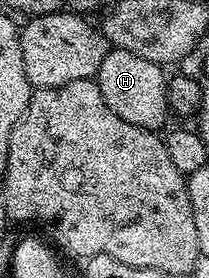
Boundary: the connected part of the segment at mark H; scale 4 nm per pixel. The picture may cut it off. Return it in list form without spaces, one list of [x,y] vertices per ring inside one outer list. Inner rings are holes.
[[[111,48],[104,56],[104,64],[100,64],[96,81],[104,104],[108,104],[120,120],[128,120],[128,124],[136,124],[136,128],[158,132],[168,119],[167,77],[167,71],[152,60],[144,60],[144,56],[136,56],[136,52]]]

